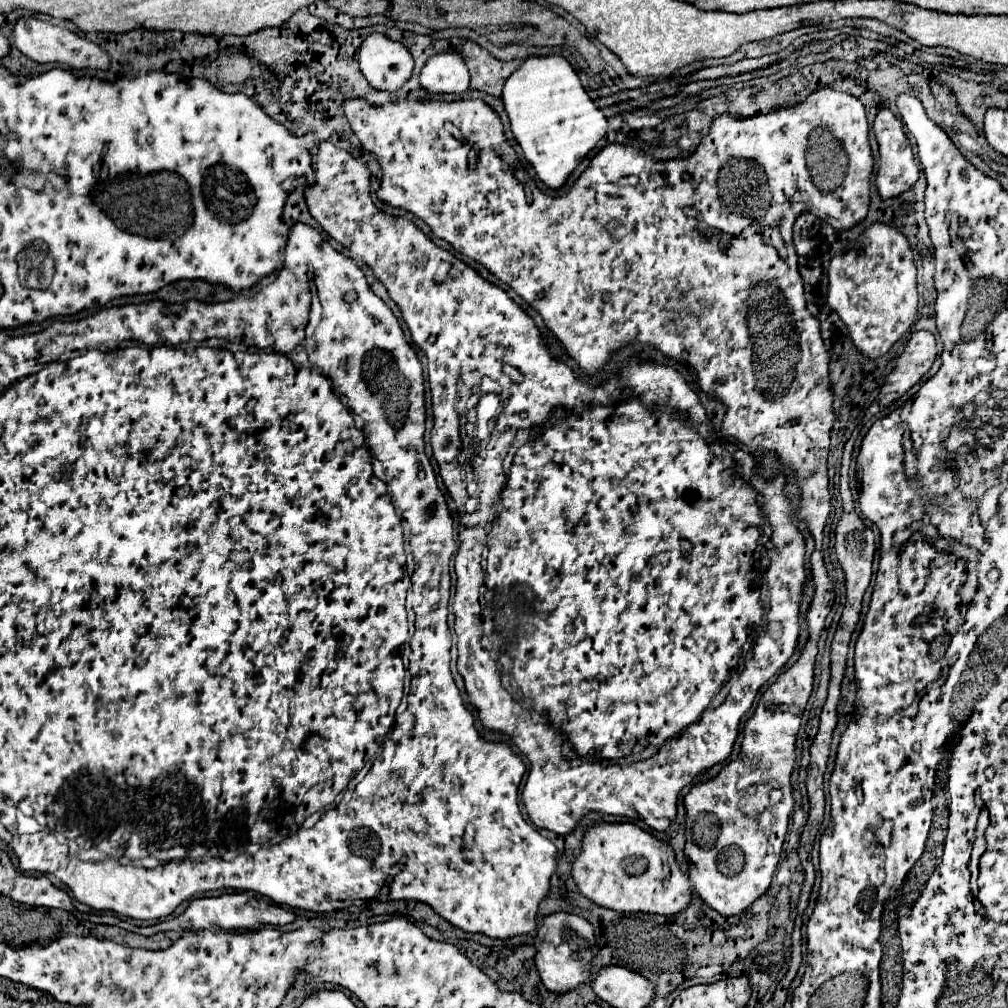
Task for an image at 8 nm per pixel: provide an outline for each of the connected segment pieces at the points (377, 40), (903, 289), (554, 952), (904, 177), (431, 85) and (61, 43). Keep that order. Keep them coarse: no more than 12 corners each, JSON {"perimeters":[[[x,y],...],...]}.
{"perimeters":[[[373,32],[359,66],[373,88],[395,92],[411,76],[403,44]],[[893,222],[831,258],[827,302],[877,360],[917,318],[917,268]],[[569,912],[543,916],[535,966],[551,992],[589,978],[593,926]],[[879,110],[875,184],[881,198],[899,196],[919,178],[903,124]],[[457,52],[429,56],[421,86],[467,92],[469,70]],[[37,18],[13,24],[13,44],[35,62],[105,70],[109,54]]]}

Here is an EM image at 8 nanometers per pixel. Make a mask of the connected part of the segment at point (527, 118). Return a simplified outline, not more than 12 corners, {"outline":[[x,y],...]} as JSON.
{"outline":[[529,56],[501,100],[525,160],[563,186],[607,132],[563,56]]}

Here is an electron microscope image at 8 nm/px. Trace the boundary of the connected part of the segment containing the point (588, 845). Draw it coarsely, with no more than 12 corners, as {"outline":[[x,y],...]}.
{"outline":[[595,822],[571,876],[617,912],[691,902],[671,846],[633,822]]}

